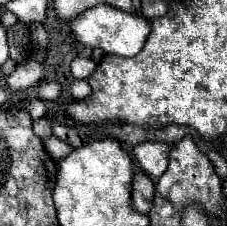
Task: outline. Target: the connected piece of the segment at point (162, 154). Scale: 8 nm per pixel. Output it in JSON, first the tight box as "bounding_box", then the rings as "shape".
{"bounding_box":[134,142,168,180],"shape":[[[142,142],[134,146],[134,156],[146,174],[158,180],[168,166],[168,148],[166,142]]]}

